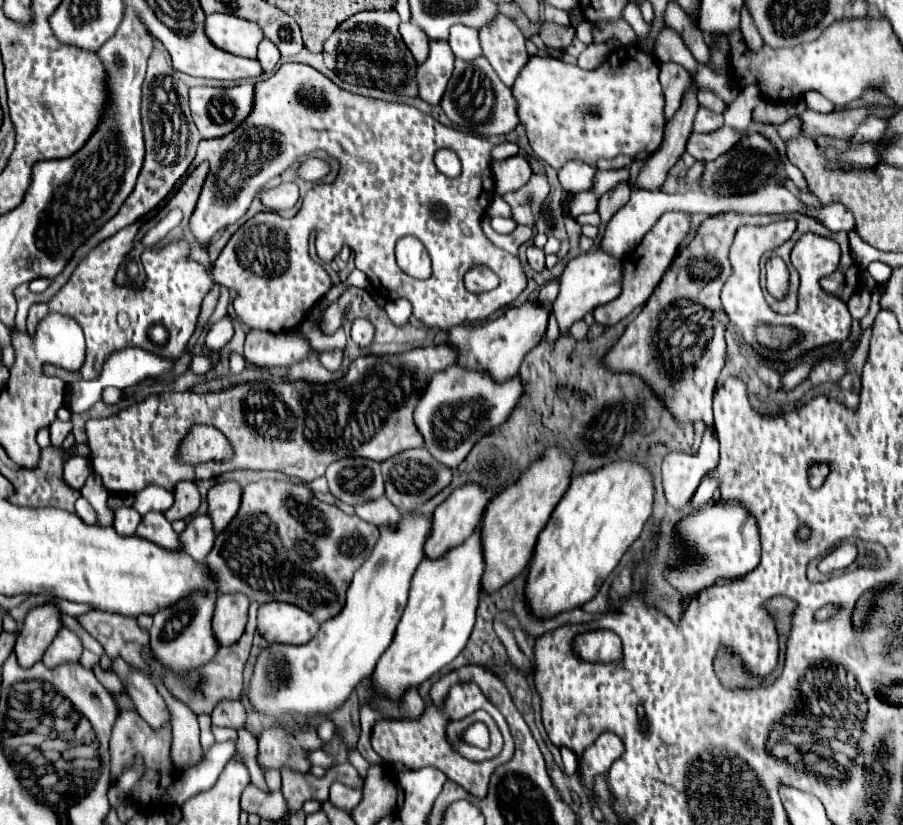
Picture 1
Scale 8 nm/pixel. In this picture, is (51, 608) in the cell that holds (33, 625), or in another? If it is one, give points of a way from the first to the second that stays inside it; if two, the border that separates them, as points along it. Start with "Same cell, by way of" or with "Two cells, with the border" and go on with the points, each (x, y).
Same cell, by way of (39, 614)

